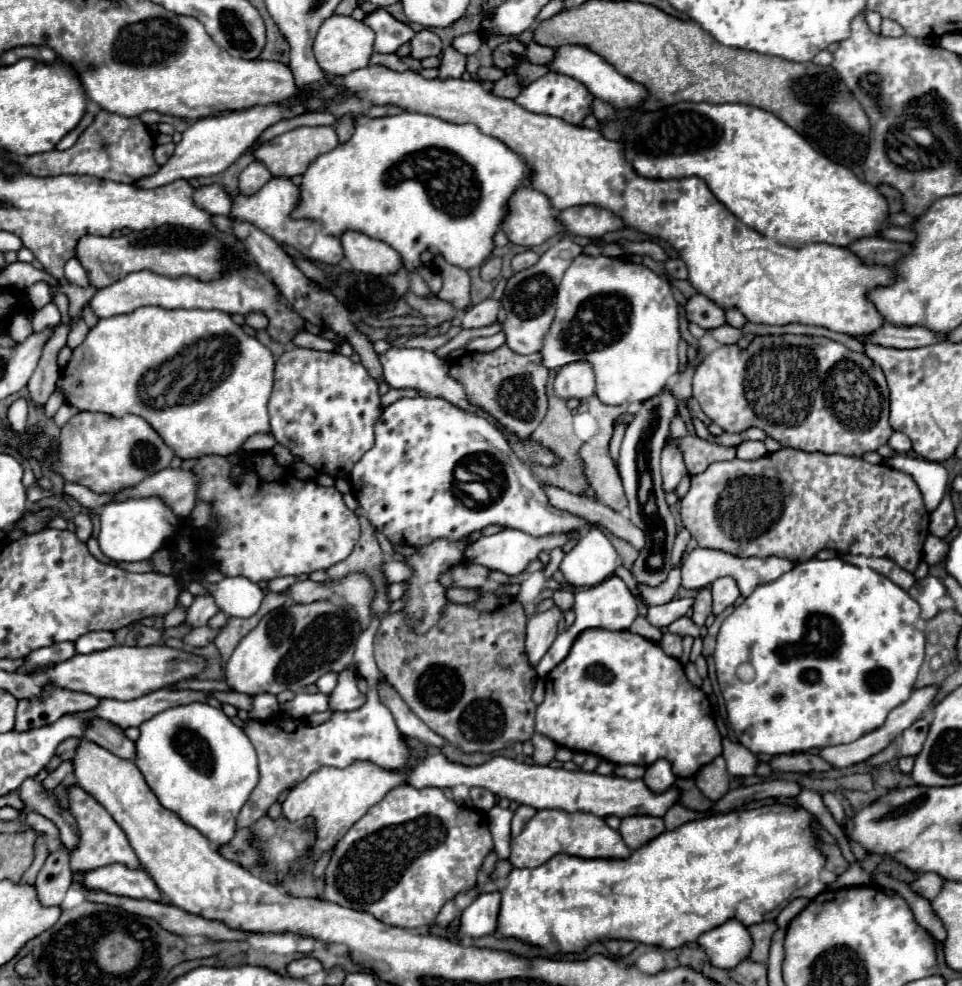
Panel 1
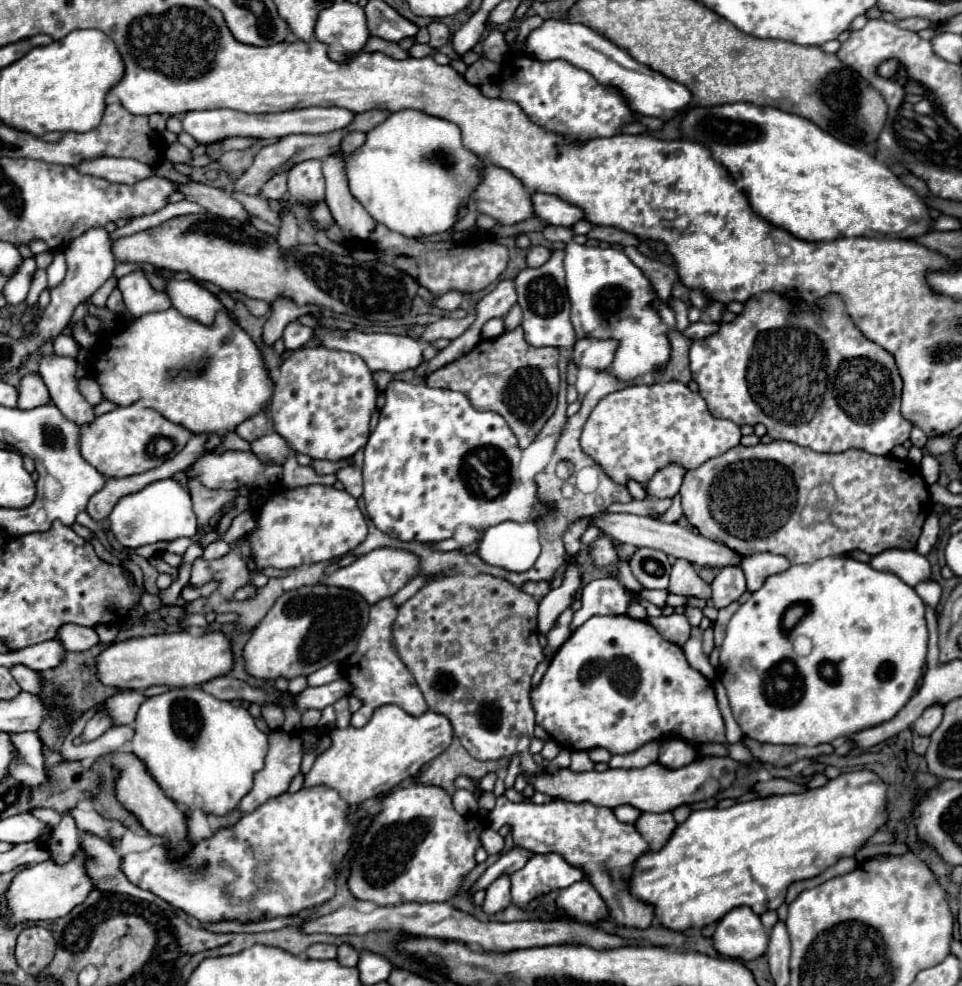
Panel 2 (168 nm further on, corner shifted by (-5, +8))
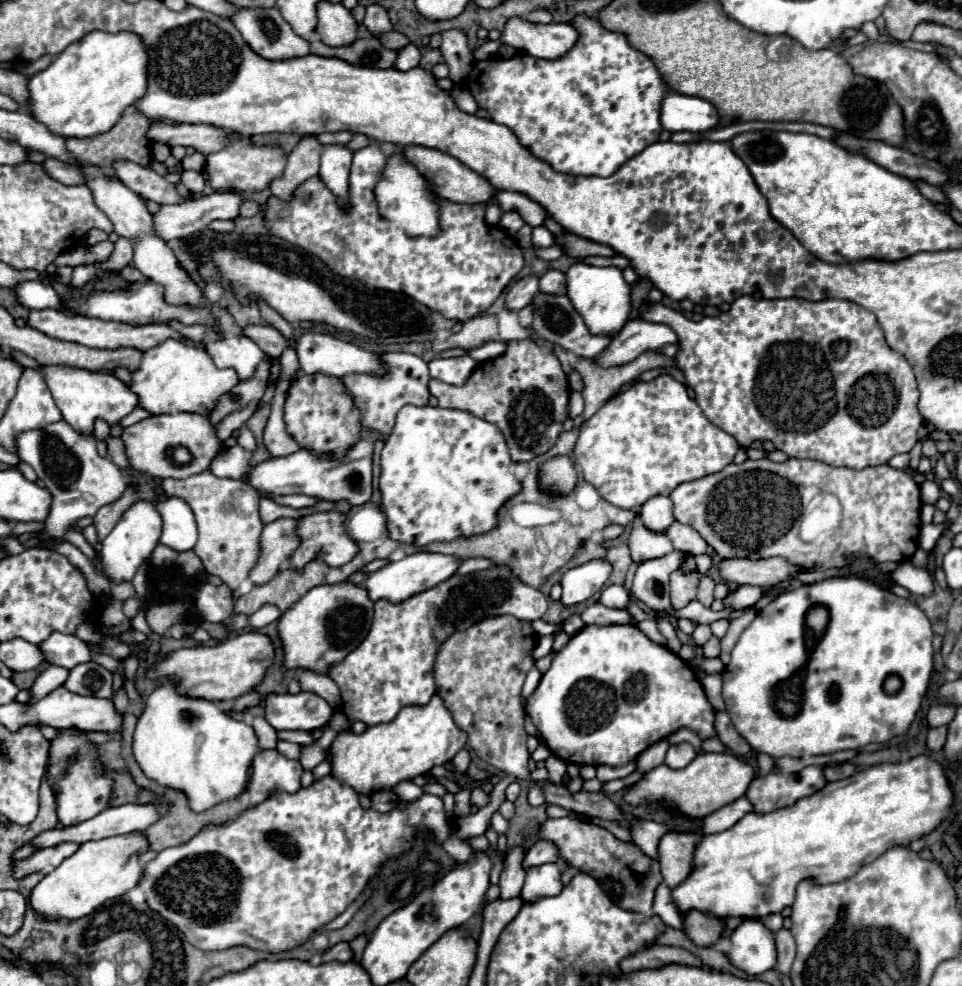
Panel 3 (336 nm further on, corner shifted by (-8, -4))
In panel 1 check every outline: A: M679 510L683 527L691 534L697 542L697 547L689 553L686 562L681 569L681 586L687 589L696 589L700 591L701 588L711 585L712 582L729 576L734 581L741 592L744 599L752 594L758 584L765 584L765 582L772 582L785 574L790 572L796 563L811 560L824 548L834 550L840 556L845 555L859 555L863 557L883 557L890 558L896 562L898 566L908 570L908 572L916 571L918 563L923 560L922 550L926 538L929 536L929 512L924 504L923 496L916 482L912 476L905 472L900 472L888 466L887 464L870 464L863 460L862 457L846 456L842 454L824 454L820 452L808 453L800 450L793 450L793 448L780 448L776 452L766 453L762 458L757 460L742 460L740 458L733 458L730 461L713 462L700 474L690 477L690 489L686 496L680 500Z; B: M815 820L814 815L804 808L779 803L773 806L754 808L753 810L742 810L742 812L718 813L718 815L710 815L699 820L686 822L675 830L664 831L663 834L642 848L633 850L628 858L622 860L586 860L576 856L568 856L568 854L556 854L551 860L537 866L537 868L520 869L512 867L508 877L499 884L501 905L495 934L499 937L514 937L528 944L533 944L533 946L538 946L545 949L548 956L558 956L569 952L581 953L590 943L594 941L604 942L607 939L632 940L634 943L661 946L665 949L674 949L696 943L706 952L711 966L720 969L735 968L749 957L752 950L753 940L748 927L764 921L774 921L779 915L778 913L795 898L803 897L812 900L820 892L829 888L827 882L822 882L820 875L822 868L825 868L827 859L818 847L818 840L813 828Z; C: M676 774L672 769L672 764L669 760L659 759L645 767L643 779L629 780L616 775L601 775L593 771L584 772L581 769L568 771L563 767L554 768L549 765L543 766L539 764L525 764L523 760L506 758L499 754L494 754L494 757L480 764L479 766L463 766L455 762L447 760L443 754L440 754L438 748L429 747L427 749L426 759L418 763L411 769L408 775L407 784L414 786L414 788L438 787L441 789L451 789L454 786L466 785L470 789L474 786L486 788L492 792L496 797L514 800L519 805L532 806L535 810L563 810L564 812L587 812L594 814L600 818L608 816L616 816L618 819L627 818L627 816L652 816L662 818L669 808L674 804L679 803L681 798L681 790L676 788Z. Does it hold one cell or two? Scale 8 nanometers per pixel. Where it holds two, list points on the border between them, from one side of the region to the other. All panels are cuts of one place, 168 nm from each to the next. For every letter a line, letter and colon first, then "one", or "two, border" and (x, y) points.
A: two, border (697, 547), (719, 549), (741, 557), (776, 555), (780, 558), (797, 562)
B: two, border (747, 927), (731, 917), (716, 927), (705, 931), (696, 942)
C: two, border (643, 779), (655, 792), (664, 791), (668, 787), (674, 786)

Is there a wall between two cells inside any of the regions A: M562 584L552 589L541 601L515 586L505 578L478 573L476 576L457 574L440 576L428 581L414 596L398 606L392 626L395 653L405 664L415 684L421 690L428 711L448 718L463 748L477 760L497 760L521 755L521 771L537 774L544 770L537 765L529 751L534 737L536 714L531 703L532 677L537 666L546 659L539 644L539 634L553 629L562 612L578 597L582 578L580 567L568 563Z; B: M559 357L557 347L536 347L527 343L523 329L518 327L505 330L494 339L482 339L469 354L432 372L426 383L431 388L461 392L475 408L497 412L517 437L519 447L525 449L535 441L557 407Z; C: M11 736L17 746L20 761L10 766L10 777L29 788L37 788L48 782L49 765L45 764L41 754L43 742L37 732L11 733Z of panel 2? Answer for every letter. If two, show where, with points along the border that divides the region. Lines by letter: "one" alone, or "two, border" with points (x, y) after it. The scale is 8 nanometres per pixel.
A: two, border (538, 602), (536, 613), (538, 634)
B: one
C: one

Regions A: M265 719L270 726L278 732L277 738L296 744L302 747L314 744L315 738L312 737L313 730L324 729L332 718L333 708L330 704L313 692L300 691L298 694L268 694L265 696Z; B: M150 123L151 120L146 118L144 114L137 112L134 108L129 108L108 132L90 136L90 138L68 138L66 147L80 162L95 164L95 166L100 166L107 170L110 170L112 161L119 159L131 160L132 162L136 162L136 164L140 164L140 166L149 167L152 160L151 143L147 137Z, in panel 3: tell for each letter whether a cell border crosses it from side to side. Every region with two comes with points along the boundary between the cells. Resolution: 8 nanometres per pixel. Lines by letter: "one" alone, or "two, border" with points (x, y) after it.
A: two, border (278, 731), (307, 730), (310, 733)
B: one

